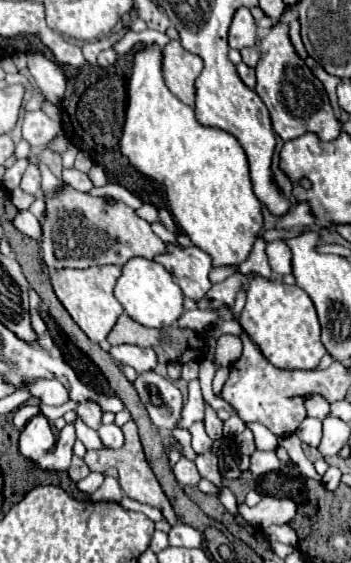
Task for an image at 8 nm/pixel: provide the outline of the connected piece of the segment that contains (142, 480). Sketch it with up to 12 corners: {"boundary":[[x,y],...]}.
{"boundary":[[135,421],[123,447],[87,451],[91,471],[117,467],[127,497],[179,519],[143,453]]}

